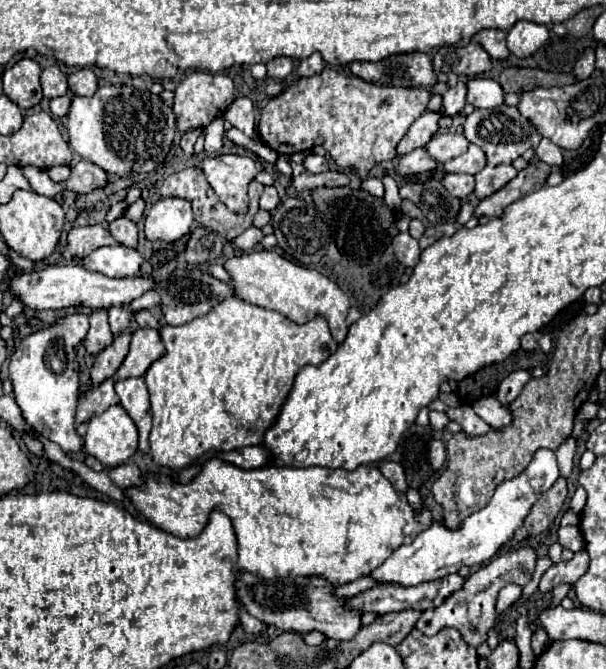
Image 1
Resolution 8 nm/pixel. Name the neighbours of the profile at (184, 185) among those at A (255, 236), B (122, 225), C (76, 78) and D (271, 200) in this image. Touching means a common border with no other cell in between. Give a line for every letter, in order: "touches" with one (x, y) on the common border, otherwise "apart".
A: touches (242, 232)
B: apart
C: apart
D: touches (259, 197)

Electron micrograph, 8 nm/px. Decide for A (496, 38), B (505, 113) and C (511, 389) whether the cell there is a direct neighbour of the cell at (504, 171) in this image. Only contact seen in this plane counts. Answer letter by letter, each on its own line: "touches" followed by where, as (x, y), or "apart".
A: apart
B: touches (498, 164)
C: apart

